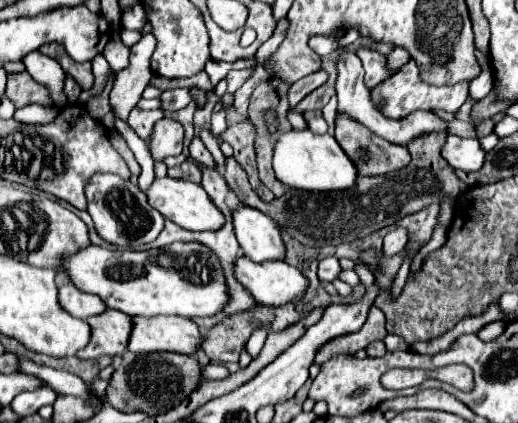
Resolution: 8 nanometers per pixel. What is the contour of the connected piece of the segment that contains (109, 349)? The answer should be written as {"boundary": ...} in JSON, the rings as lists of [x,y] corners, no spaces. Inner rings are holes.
{"boundary":[[[104,310],[102,314],[88,316],[86,320],[92,328],[92,340],[88,348],[76,352],[78,358],[98,358],[102,354],[122,356],[128,346],[128,336],[132,332],[132,316],[118,310]]]}

